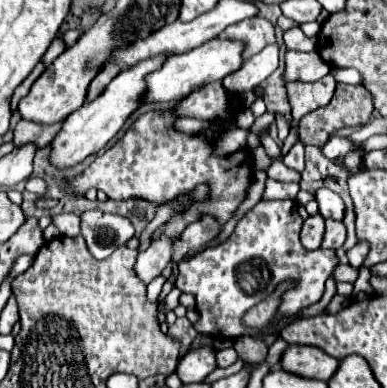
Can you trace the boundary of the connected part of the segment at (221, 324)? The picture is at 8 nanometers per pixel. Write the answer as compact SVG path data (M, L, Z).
M260 201L254 209L250 209L250 211L238 221L234 233L230 235L230 239L228 239L226 243L222 243L222 245L218 245L218 247L214 247L214 249L206 249L206 251L202 251L202 253L198 253L196 257L192 257L192 259L188 259L188 261L184 261L184 263L180 263L180 273L178 273L178 279L176 279L176 287L178 287L182 293L192 293L194 299L196 299L196 309L198 309L199 319L194 323L194 327L200 335L203 333L212 337L224 337L226 339L238 339L238 337L242 337L244 331L246 331L246 327L242 325L244 313L246 313L250 307L254 307L256 303L260 303L260 301L262 301L262 295L264 295L264 297L270 295L276 285L280 285L282 281L288 281L288 279L294 283L294 287L282 293L282 303L280 303L274 319L284 319L284 317L288 317L288 315L292 317L292 315L296 315L298 311L302 311L302 309L306 309L306 307L310 307L310 305L314 305L314 303L320 301L320 297L322 297L322 293L324 293L324 281L332 275L332 271L334 271L334 267L340 263L340 259L338 259L338 255L336 255L334 249L324 249L324 253L320 253L320 251L306 251L306 249L302 247L302 243L300 243L302 223L304 223L304 219L302 219L298 213L298 203L296 203L296 201Z

